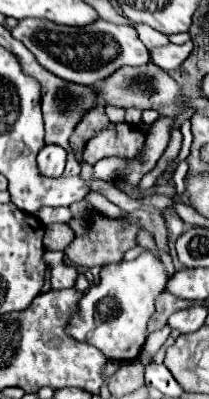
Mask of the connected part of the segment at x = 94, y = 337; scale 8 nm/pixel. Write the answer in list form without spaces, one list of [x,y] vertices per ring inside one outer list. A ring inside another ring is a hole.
[[[142,251],[138,259],[126,263],[106,263],[100,281],[94,283],[80,301],[78,313],[68,323],[68,333],[76,341],[86,341],[98,347],[108,359],[134,361],[138,359],[148,339],[148,319],[154,315],[156,297],[166,289],[168,273],[164,263],[152,253]]]

